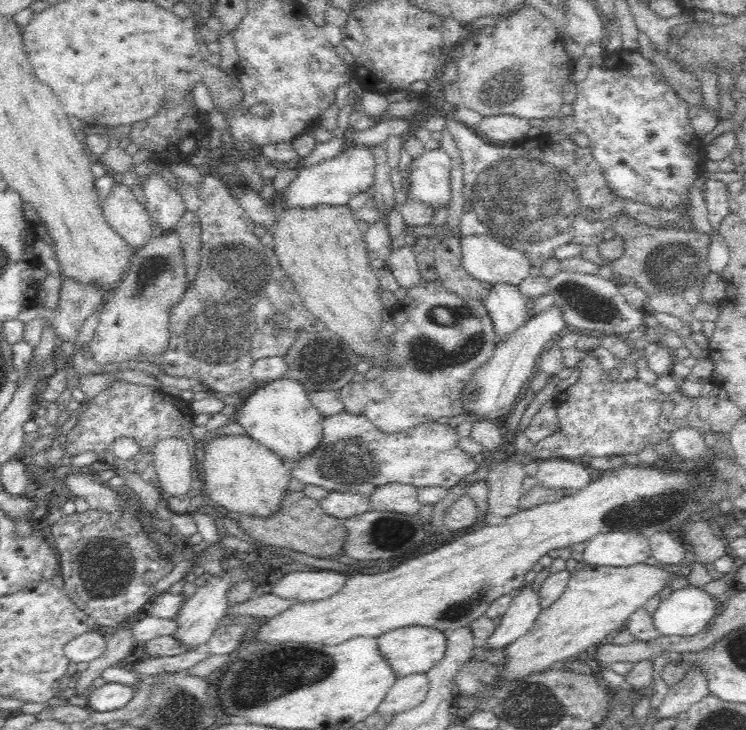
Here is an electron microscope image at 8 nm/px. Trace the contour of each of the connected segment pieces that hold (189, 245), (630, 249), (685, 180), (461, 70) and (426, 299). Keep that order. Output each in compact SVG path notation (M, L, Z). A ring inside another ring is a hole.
M186 210L176 226L177 235L182 242L184 260L186 265L186 278L189 287L199 269L201 251L201 225L199 218L193 212Z
M618 216L611 227L616 236L624 239L624 252L621 257L611 262L611 271L619 280L634 282L647 294L648 312L666 312L679 319L687 317L700 302L700 288L710 274L708 268L708 251L711 248L711 236L696 231L662 230L637 222L627 216Z
M616 52L604 66L591 67L585 79L575 85L574 123L578 132L590 139L591 152L612 192L620 198L648 206L672 210L689 208L688 189L698 179L700 146L703 145L692 125L688 106L664 80L661 71L640 52Z
M524 5L518 10L512 12L512 14L508 15L507 17L498 18L494 24L494 31L492 34L468 34L460 43L462 46L462 54L460 54L460 61L457 62L457 79L455 83L455 90L457 90L457 93L459 93L459 95L462 97L462 106L470 110L475 110L475 112L478 112L478 114L480 114L483 118L488 116L513 115L528 122L533 122L534 120L542 122L545 119L560 115L560 109L563 105L563 88L566 84L572 82L569 74L572 70L573 61L570 57L568 57L568 54L564 49L564 39L559 36L558 31L556 30L557 29L554 26L554 23L550 21L550 19L548 19L542 12L534 9L533 7Z
M421 279L414 288L407 290L403 299L397 300L386 311L392 316L396 326L396 331L391 336L392 346L388 344L390 368L374 380L365 379L363 383L351 382L343 386L338 392L343 410L350 414L364 415L376 429L388 435L412 430L425 422L436 422L442 416L451 417L464 413L458 396L472 374L492 358L498 344L492 319L483 301L462 298L448 292L438 280L430 282Z

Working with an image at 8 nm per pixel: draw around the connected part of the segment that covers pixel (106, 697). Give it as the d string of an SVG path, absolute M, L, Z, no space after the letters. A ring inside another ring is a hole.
M103 683L100 688L90 690L85 699L92 712L112 712L127 706L134 693L135 688L124 683Z

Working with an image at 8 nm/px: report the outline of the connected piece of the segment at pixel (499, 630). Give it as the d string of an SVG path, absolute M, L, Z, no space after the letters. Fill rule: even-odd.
M531 584L514 593L510 609L501 617L493 634L481 643L485 650L503 650L532 630L541 612L539 601L539 592Z

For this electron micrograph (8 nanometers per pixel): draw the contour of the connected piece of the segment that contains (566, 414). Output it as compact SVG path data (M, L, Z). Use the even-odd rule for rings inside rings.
M586 356L577 365L580 378L556 397L558 428L554 434L536 444L535 460L585 461L608 455L638 455L650 444L668 442L670 434L657 426L664 393L637 378L625 382L612 380L600 361L593 356Z

